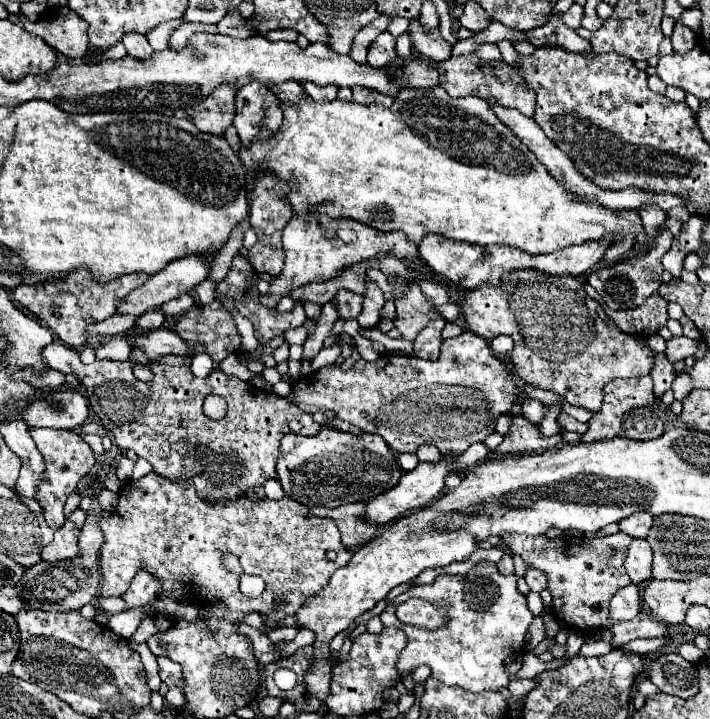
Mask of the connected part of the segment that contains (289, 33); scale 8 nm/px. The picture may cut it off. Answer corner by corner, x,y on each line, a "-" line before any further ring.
285,28
285,30
273,30
273,32
269,32
267,34
267,38
273,42
273,40
297,40
297,32
295,30
291,30
291,28

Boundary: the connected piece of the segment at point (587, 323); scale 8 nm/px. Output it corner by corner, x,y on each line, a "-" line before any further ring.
533,270
515,272
515,280
505,280
503,286
479,286
465,294
463,314
469,328
485,338
493,340
499,334
509,334
515,342
511,350
511,364
525,384
541,390
553,390
573,406
583,406
589,412
599,412
603,402
603,386
613,378
631,378
645,376
653,366
653,352
641,344
637,336
621,332
603,312
603,308
585,294
583,282
571,276
551,278

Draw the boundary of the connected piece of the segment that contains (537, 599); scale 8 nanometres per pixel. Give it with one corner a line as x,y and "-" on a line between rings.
529,592
526,595
526,600
529,610
533,612
534,616
538,616
543,609
543,603
540,594
538,592

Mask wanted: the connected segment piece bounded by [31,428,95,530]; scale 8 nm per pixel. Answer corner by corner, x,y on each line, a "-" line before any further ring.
33,428
31,430
31,436
39,448
39,452
43,454
45,458
45,476
43,476
43,482
39,484
39,490
37,490
37,502
43,506
43,514
45,514
45,520
49,522
49,526
53,530
61,528
63,522
65,522
65,516
63,516
63,506
65,506
65,500
71,492
75,492
79,480
83,476
87,476
95,464
95,454
91,452
91,448
79,438
77,432
73,430
55,430
55,428

